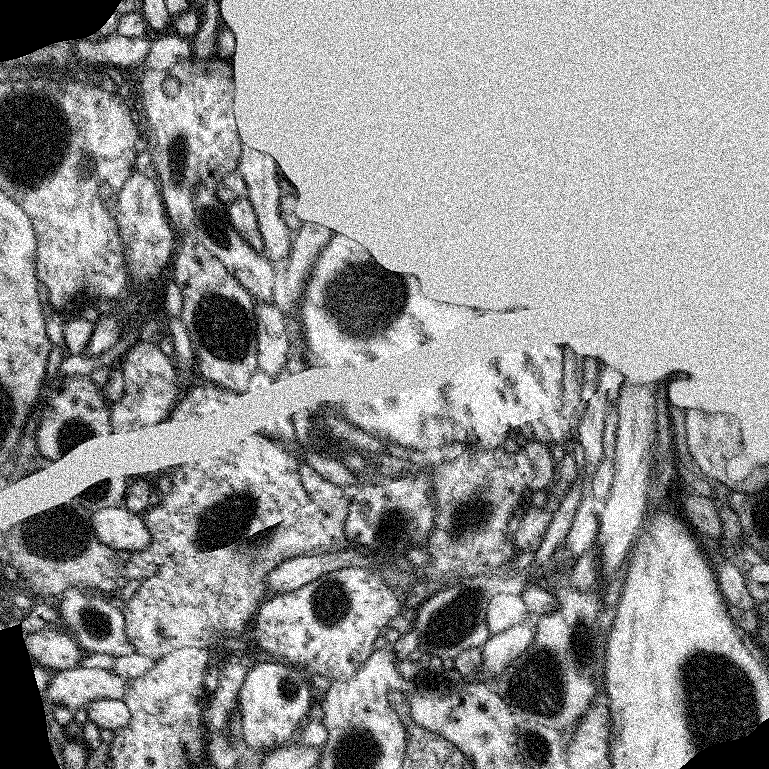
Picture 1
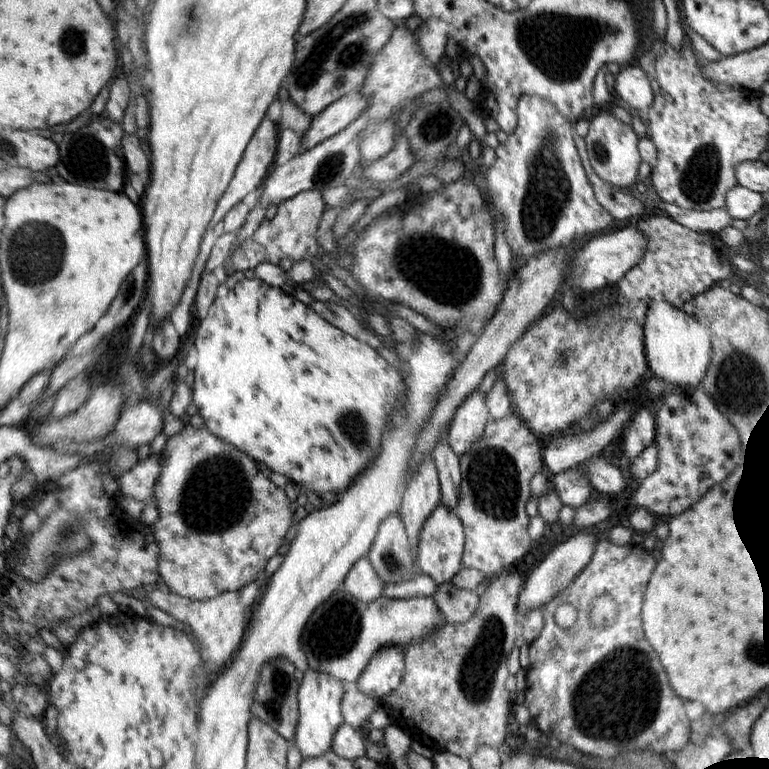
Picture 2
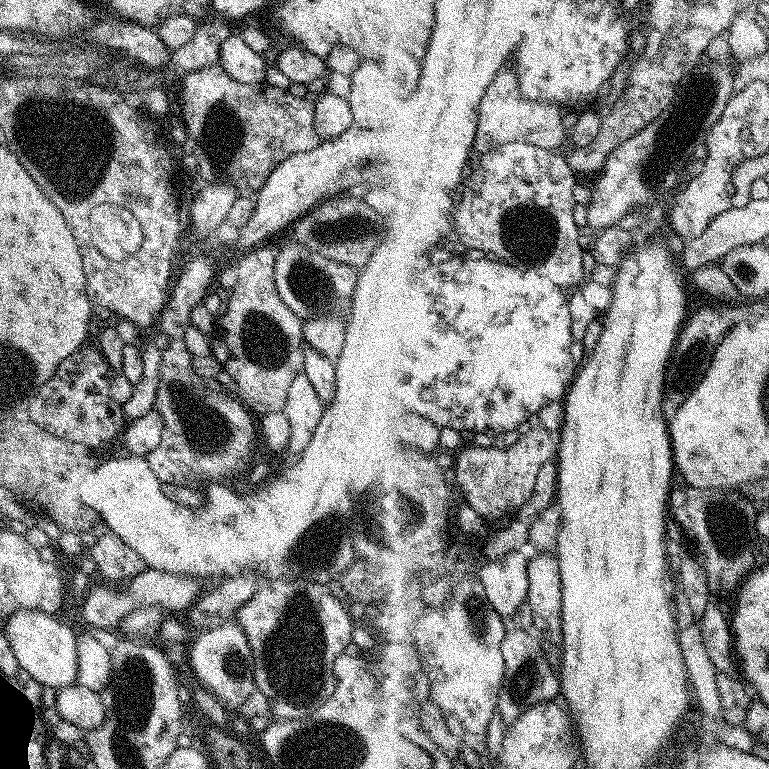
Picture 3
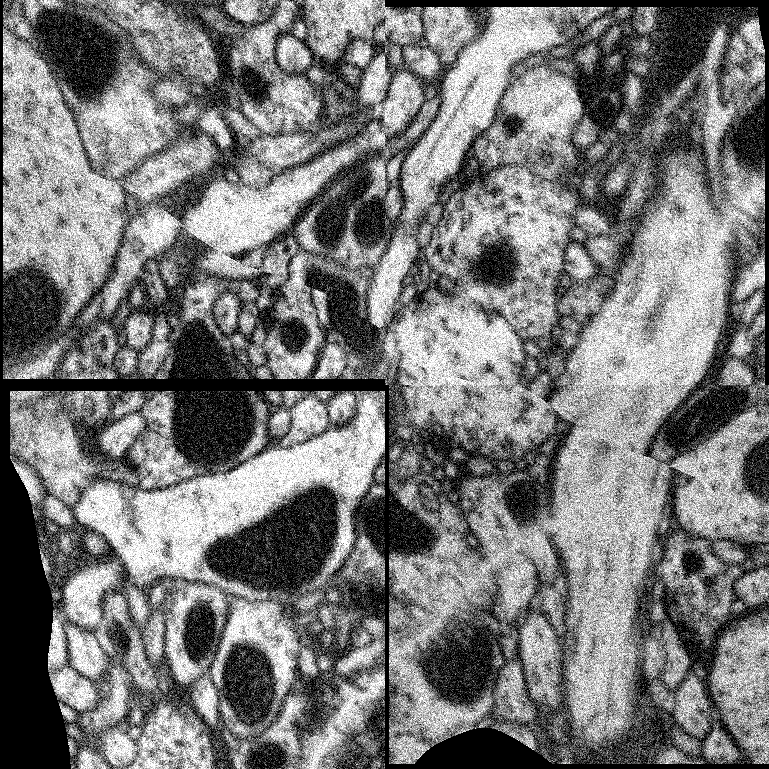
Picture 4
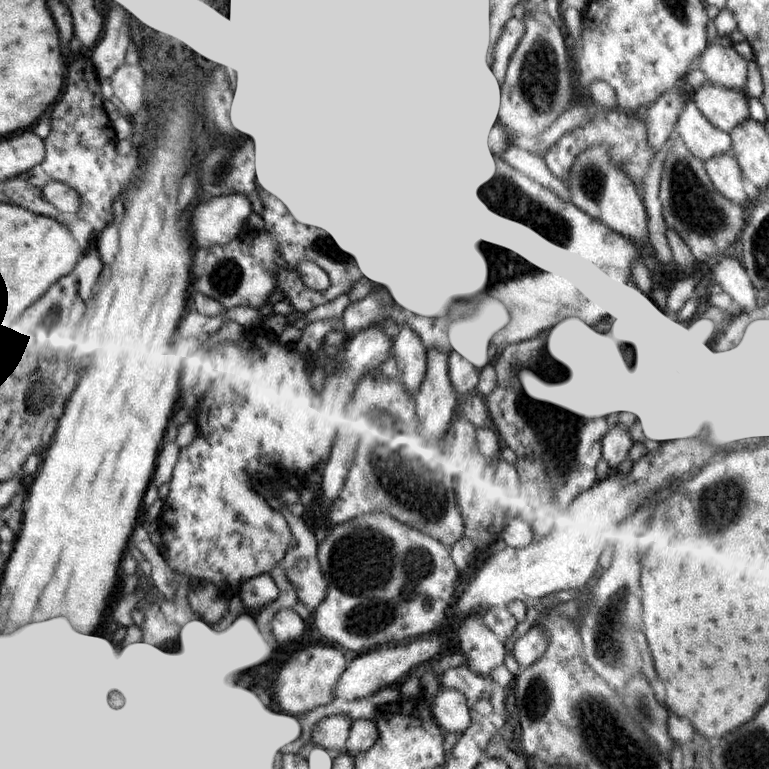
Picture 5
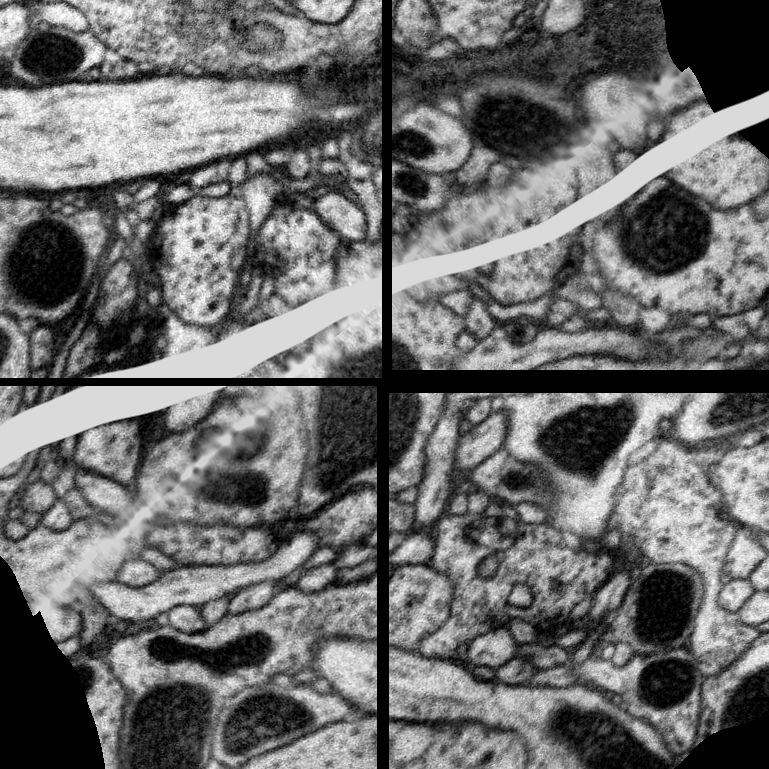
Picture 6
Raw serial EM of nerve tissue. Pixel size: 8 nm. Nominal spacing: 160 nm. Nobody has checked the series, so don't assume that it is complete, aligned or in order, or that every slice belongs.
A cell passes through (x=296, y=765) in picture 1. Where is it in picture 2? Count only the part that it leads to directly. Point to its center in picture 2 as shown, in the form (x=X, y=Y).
(x=635, y=89)

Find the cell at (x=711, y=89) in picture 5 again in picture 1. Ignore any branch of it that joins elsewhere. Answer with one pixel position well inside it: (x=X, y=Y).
(x=111, y=713)

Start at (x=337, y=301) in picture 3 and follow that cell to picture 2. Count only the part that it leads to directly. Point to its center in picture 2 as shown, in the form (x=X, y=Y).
(x=440, y=544)

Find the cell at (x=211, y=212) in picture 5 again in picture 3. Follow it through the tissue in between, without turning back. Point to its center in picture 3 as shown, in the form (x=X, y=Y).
(x=505, y=583)

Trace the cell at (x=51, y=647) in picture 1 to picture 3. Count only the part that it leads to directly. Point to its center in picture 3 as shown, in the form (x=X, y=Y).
(x=47, y=650)

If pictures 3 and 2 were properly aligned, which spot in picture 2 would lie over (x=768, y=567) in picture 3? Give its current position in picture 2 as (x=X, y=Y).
(x=54, y=125)

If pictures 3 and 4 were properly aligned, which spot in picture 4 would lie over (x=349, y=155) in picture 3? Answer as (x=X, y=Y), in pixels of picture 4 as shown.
(x=371, y=139)

